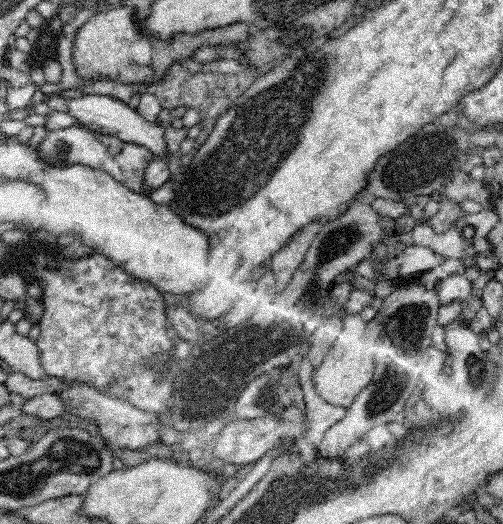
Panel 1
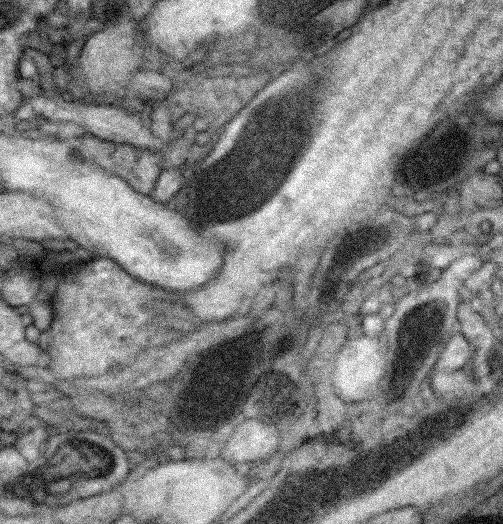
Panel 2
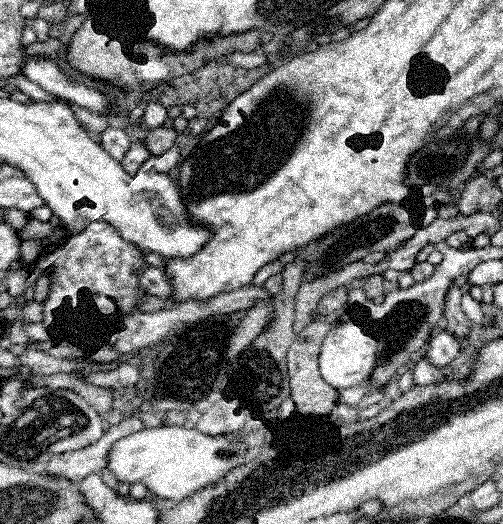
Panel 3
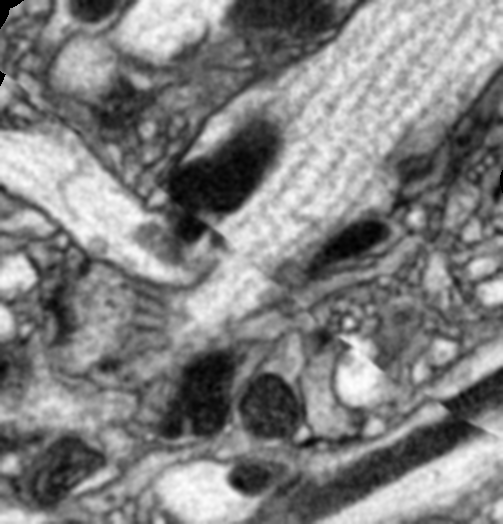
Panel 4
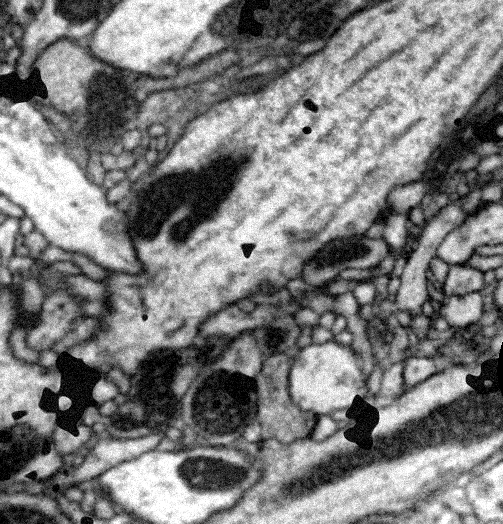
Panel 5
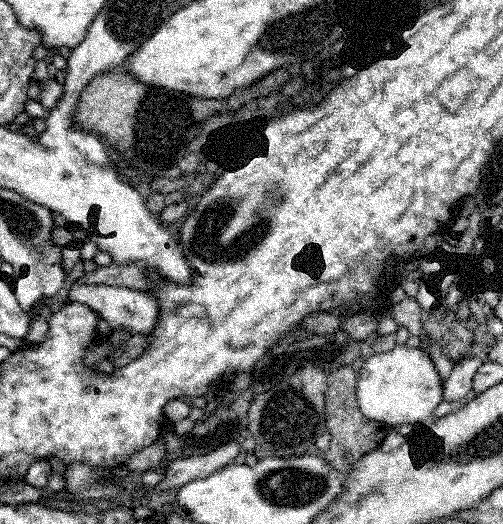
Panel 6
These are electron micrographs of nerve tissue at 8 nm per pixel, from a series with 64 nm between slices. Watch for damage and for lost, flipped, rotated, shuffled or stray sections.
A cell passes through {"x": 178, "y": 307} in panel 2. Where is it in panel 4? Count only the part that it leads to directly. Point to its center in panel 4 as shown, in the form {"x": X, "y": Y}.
{"x": 148, "y": 311}

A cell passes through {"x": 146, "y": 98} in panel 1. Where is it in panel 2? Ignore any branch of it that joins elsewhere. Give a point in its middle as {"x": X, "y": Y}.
{"x": 161, "y": 124}

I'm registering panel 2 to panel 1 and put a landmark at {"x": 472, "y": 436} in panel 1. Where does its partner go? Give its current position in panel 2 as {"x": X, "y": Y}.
{"x": 483, "y": 427}

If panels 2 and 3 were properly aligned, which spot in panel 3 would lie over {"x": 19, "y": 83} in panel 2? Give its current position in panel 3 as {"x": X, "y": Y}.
{"x": 19, "y": 50}

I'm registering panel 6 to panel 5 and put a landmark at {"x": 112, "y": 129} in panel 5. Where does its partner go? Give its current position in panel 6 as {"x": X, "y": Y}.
{"x": 167, "y": 147}

